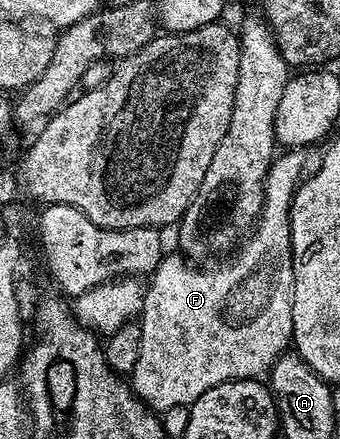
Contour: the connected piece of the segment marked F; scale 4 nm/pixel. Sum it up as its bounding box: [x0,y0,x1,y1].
[130,150,304,413]

